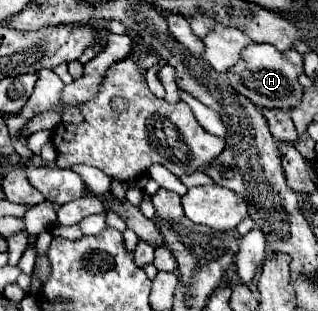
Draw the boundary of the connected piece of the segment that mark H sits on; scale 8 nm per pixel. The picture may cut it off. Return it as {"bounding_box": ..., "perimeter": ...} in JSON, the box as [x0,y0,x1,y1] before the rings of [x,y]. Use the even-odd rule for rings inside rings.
{"bounding_box":[228,44,302,112],"perimeter":[[[252,44],[242,52],[240,64],[232,66],[232,72],[228,72],[230,84],[236,88],[236,92],[244,94],[252,102],[266,106],[266,108],[278,108],[284,112],[290,112],[302,102],[302,86],[298,82],[298,76],[302,74],[302,56],[292,52],[276,52],[270,44]]]}

